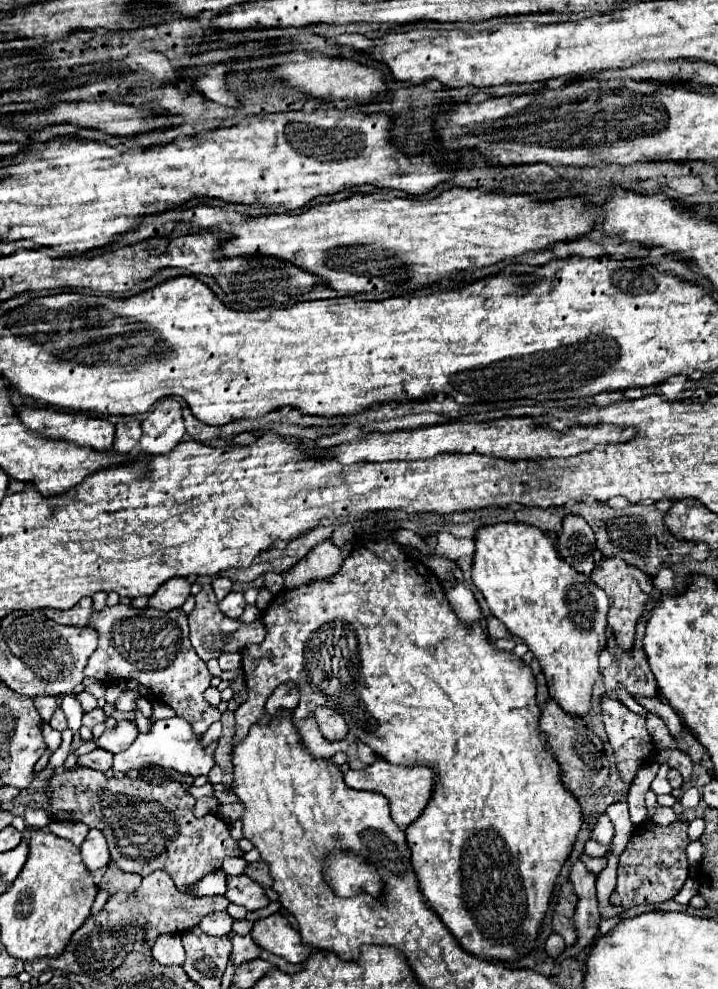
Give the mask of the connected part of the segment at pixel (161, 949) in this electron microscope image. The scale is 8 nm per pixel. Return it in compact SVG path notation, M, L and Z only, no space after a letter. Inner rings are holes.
M161 935L153 945L153 957L161 965L183 965L185 949L181 945L181 935Z

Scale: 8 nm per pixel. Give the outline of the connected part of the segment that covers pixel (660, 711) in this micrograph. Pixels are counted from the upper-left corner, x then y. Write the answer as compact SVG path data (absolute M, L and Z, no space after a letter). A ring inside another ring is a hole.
M633 697L639 705L643 705L647 711L651 711L651 713L655 713L655 715L659 715L663 721L665 721L665 725L669 727L669 731L671 731L671 735L679 735L681 731L683 731L683 723L681 723L681 719L677 717L677 713L667 705L667 703L663 703L661 699L657 699L657 697Z

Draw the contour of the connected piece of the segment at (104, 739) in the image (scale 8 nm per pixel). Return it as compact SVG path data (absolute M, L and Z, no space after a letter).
M119 721L113 729L107 729L99 739L95 739L95 747L109 753L119 753L127 749L127 745L131 745L137 735L139 731L131 721Z

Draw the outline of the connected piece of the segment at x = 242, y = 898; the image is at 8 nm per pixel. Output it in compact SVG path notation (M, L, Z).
M237 875L237 877L227 877L227 899L235 905L245 907L247 911L257 911L269 905L269 899L263 891L263 887L255 885L247 875Z

